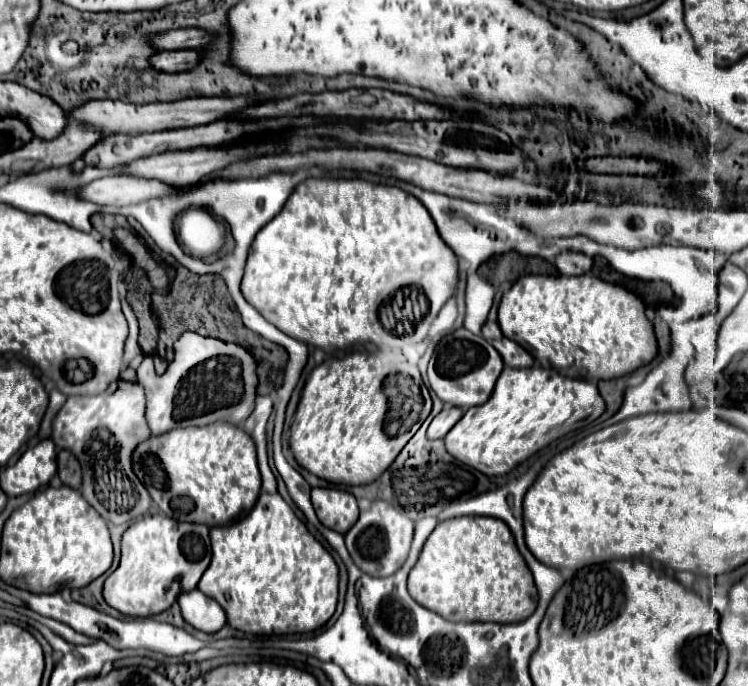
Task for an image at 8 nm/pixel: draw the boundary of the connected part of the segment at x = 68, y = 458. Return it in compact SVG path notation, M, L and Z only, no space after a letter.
M69 451L57 453L57 475L63 485L79 489L81 485L81 469L77 465L77 459Z

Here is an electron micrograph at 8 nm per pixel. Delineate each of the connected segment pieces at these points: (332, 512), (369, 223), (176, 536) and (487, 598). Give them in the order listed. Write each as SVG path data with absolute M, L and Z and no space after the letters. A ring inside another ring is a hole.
M313 489L311 501L313 501L313 507L315 507L319 521L337 533L347 533L359 517L357 501L347 491Z
M309 177L289 197L283 211L255 237L241 283L243 297L285 335L323 351L353 343L381 341L377 309L403 287L417 285L429 299L427 323L453 297L457 287L457 255L437 233L425 205L399 187L355 177Z
M147 515L133 523L121 539L121 563L107 577L105 601L123 615L149 617L169 609L185 591L193 591L209 567L209 527L179 523L161 515Z
M457 517L441 521L429 535L417 565L409 573L409 593L419 605L451 621L519 623L525 621L537 607L533 575L515 545L513 533L495 517Z

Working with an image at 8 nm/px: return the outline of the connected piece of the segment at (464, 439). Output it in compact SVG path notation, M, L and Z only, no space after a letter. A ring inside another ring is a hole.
M505 367L491 399L479 407L471 407L457 421L455 429L445 437L445 447L457 461L489 477L505 475L551 442L595 421L603 411L605 401L595 383L569 379L543 367Z

